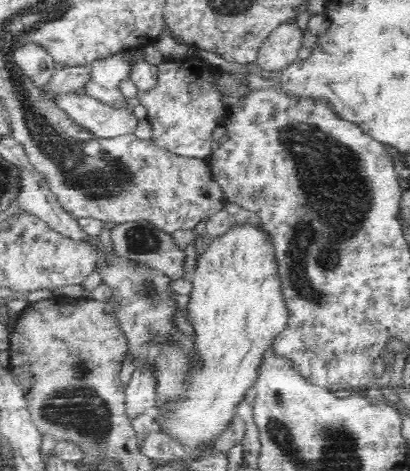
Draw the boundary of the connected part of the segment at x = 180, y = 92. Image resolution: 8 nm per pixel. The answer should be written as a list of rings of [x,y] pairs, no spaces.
[[[194,55],[191,60],[165,60],[159,66],[159,87],[152,92],[139,91],[139,103],[147,107],[153,142],[173,154],[187,158],[206,159],[213,146],[213,130],[225,118],[229,109],[212,80],[221,72],[219,67]]]

